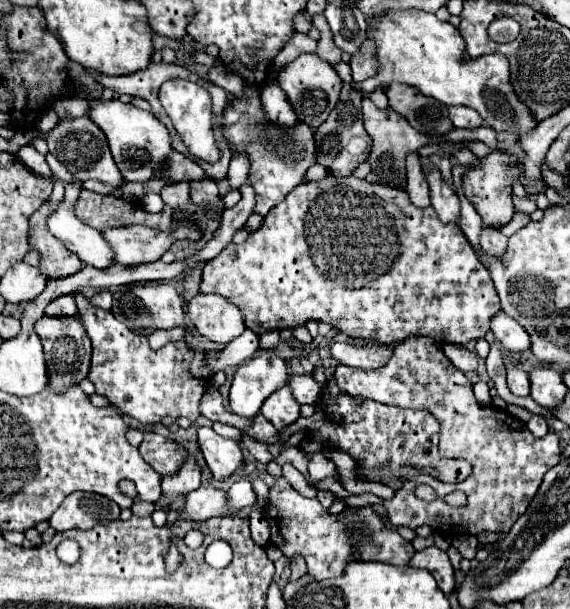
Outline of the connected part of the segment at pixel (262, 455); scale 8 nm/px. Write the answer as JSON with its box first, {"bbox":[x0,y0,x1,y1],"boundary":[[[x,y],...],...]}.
{"bbox":[242,437,274,463],"boundary":[[[242,437],[242,443],[244,447],[256,457],[256,461],[260,463],[270,463],[274,459],[274,456],[268,450],[268,444],[262,443],[262,441],[256,441],[256,439],[250,439],[250,437]]]}

